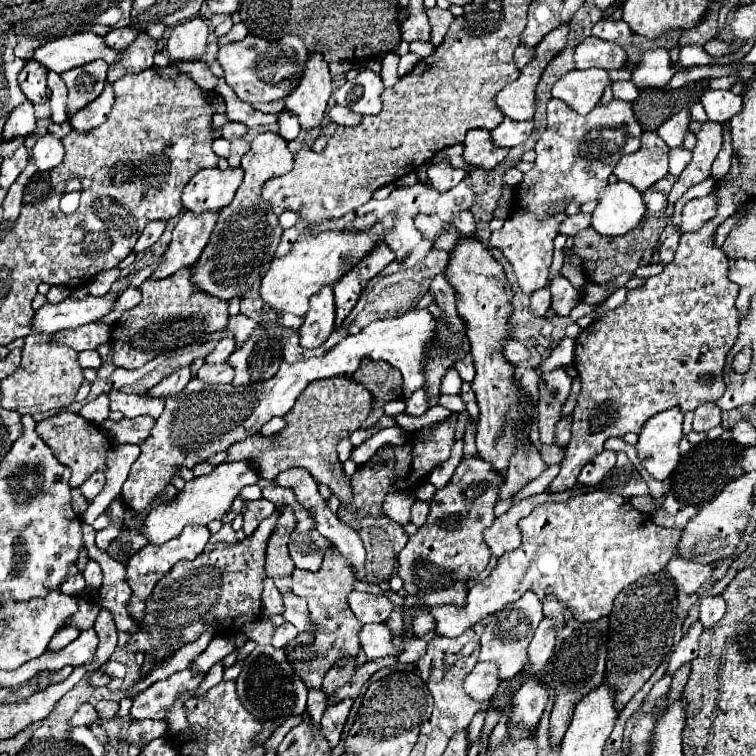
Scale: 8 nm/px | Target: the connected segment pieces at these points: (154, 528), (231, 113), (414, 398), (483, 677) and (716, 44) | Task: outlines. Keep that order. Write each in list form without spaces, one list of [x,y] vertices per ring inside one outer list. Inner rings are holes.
[[[246,461],[220,463],[220,465],[216,465],[216,469],[210,475],[186,481],[184,487],[176,493],[176,497],[172,501],[152,507],[150,513],[146,515],[142,527],[138,529],[138,533],[144,535],[148,539],[148,543],[162,545],[162,543],[178,537],[186,525],[208,525],[210,521],[220,519],[230,509],[232,501],[236,499],[238,491],[244,485],[254,485],[258,479],[260,477]]]
[[[220,77],[214,91],[224,99],[226,103],[226,115],[232,121],[240,121],[248,127],[256,127],[256,125],[268,125],[274,123],[278,117],[276,115],[266,115],[262,111],[256,111],[250,103],[244,103],[236,97],[236,93],[226,85],[226,81]]]
[[[424,389],[414,391],[414,393],[406,399],[406,413],[408,413],[408,415],[418,417],[418,415],[422,415],[426,409],[428,409],[428,399],[426,399],[426,395],[424,395]]]
[[[476,663],[472,673],[464,679],[464,693],[474,701],[488,701],[498,689],[498,669],[492,663]]]
[[[712,39],[712,41],[708,41],[708,43],[704,45],[704,49],[706,49],[706,53],[710,53],[712,57],[724,57],[724,55],[728,55],[730,45],[728,45],[728,43],[724,43],[724,41]]]

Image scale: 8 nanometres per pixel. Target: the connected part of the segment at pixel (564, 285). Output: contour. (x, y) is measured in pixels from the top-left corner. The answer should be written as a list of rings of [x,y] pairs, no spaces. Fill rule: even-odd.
[[[562,275],[554,277],[552,279],[552,285],[550,285],[550,291],[552,291],[552,305],[550,309],[562,317],[562,315],[568,315],[572,311],[572,307],[578,303],[578,289]]]

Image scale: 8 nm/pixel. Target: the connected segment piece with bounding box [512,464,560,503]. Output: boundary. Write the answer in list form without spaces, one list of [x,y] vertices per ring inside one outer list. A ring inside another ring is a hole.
[[[560,464],[549,466],[537,479],[527,484],[513,499],[512,503],[518,503],[524,498],[542,493],[555,479],[560,471]]]

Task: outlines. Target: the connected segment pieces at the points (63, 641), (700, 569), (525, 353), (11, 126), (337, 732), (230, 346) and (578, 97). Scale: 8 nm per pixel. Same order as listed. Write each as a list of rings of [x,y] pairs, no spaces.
[[[68,627],[68,629],[60,629],[60,631],[52,637],[48,649],[50,649],[50,651],[60,651],[60,649],[66,647],[70,641],[74,641],[78,635],[80,635],[78,629],[70,629],[70,627]]]
[[[672,559],[666,565],[668,577],[672,577],[674,585],[682,593],[696,593],[706,577],[712,575],[712,565],[700,565],[692,561],[682,561],[682,559]]]
[[[504,339],[502,341],[502,353],[504,357],[512,363],[512,365],[520,365],[524,361],[530,359],[530,351],[526,345],[522,345],[520,341],[514,341],[514,339]]]
[[[24,101],[22,105],[18,105],[10,119],[4,125],[4,139],[12,141],[18,137],[28,137],[32,135],[36,129],[36,117],[34,117],[34,105],[30,101]]]
[[[344,699],[336,705],[330,705],[324,715],[322,715],[322,733],[324,733],[324,739],[328,741],[328,745],[336,747],[338,741],[340,741],[340,735],[342,735],[342,727],[346,723],[346,717],[348,717],[348,711],[352,707],[352,699]]]
[[[224,337],[224,339],[216,345],[216,349],[214,349],[210,355],[206,355],[206,357],[204,357],[204,363],[210,363],[210,365],[212,365],[212,363],[226,361],[234,349],[236,349],[234,339],[232,339],[232,337]]]
[[[586,69],[586,71],[568,71],[562,75],[554,87],[552,97],[562,99],[572,105],[580,115],[586,115],[602,97],[604,85],[608,85],[608,73],[604,69]]]

